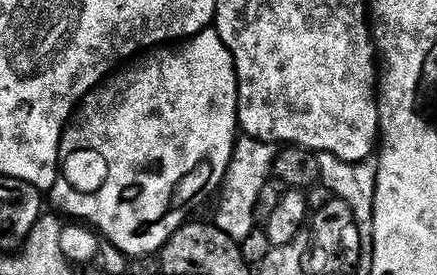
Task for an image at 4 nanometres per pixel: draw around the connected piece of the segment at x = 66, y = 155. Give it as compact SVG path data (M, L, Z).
M210 29L208 31L201 31L198 35L194 35L192 39L182 42L180 46L176 49L169 49L164 52L166 53L162 59L153 59L150 63L145 63L142 67L130 66L128 69L130 71L122 70L120 73L114 74L112 77L105 80L100 87L90 91L89 95L83 100L80 107L77 108L75 112L75 118L70 122L69 126L65 129L65 136L61 138L61 165L57 172L57 180L53 186L51 192L51 198L53 198L53 203L62 211L65 215L70 215L70 220L80 221L82 224L88 225L96 229L106 240L113 239L113 243L122 251L125 255L153 255L156 256L158 253L164 249L169 243L170 237L179 230L180 227L185 226L186 223L190 222L194 218L193 215L209 198L216 196L218 192L222 190L223 184L229 174L229 163L235 158L235 151L233 151L233 146L237 143L237 135L239 136L239 124L237 121L237 74L235 73L235 65L233 64L233 58L231 53L223 45L223 41L217 36L216 30Z

